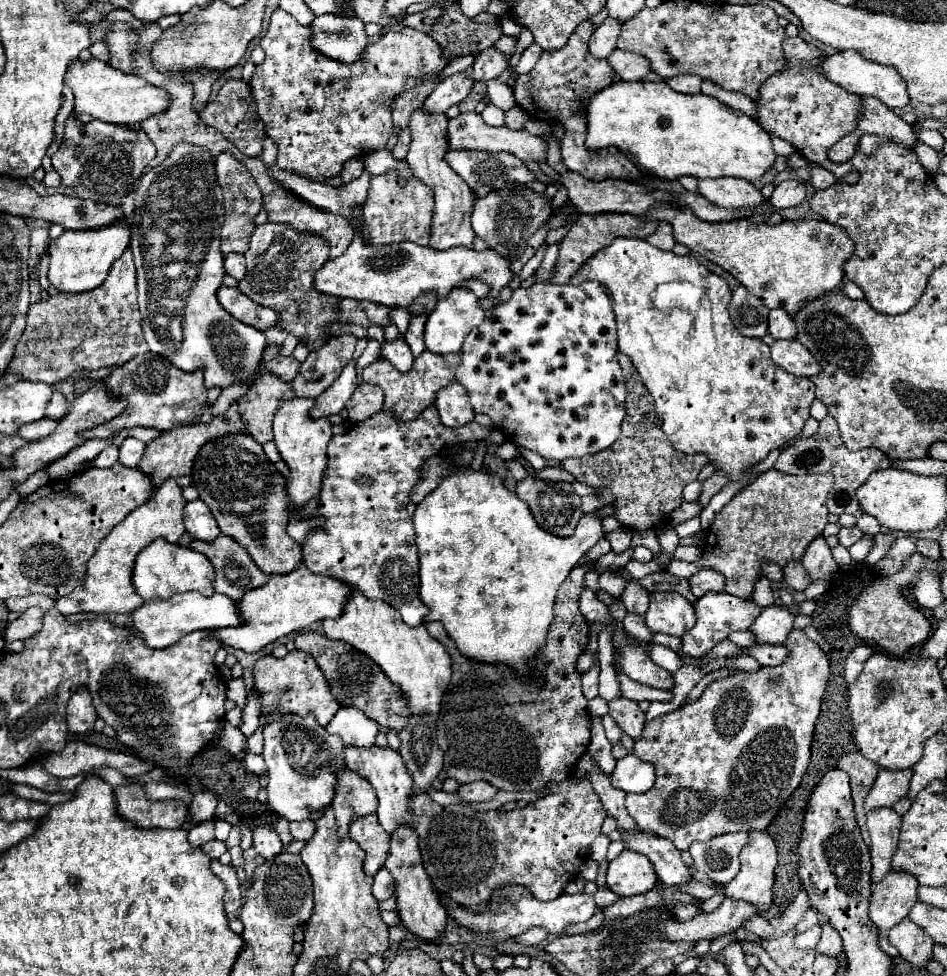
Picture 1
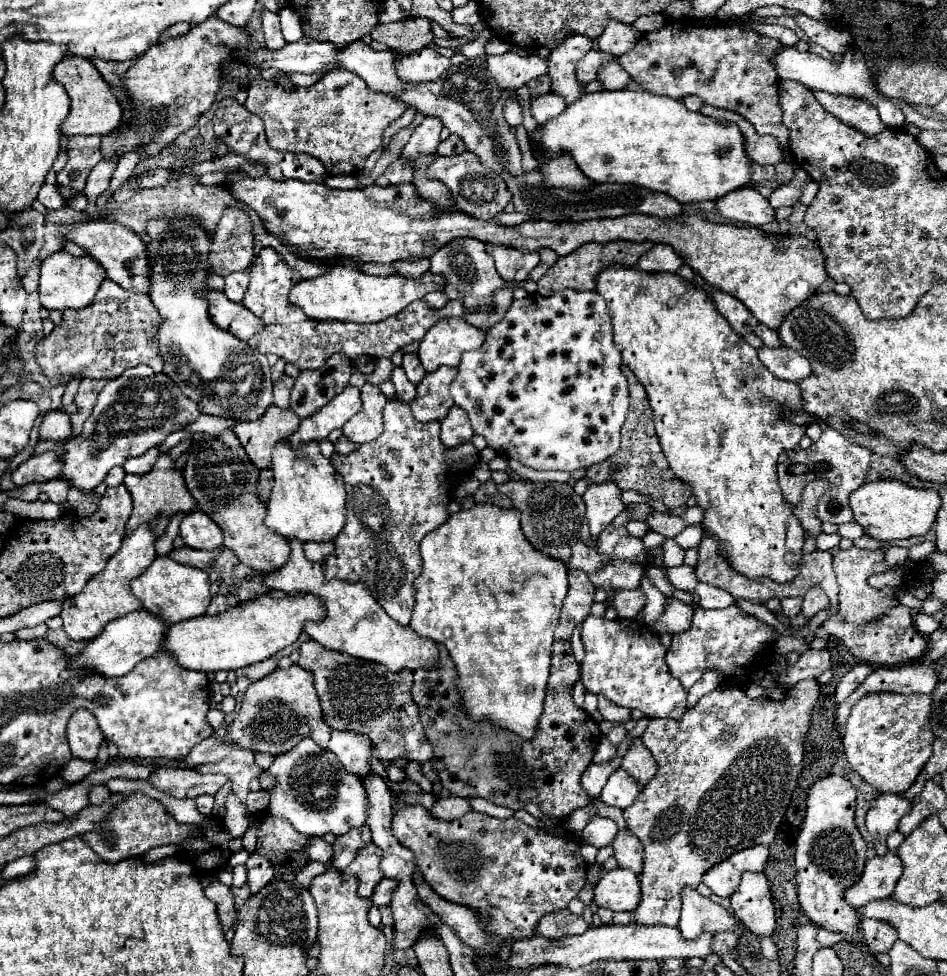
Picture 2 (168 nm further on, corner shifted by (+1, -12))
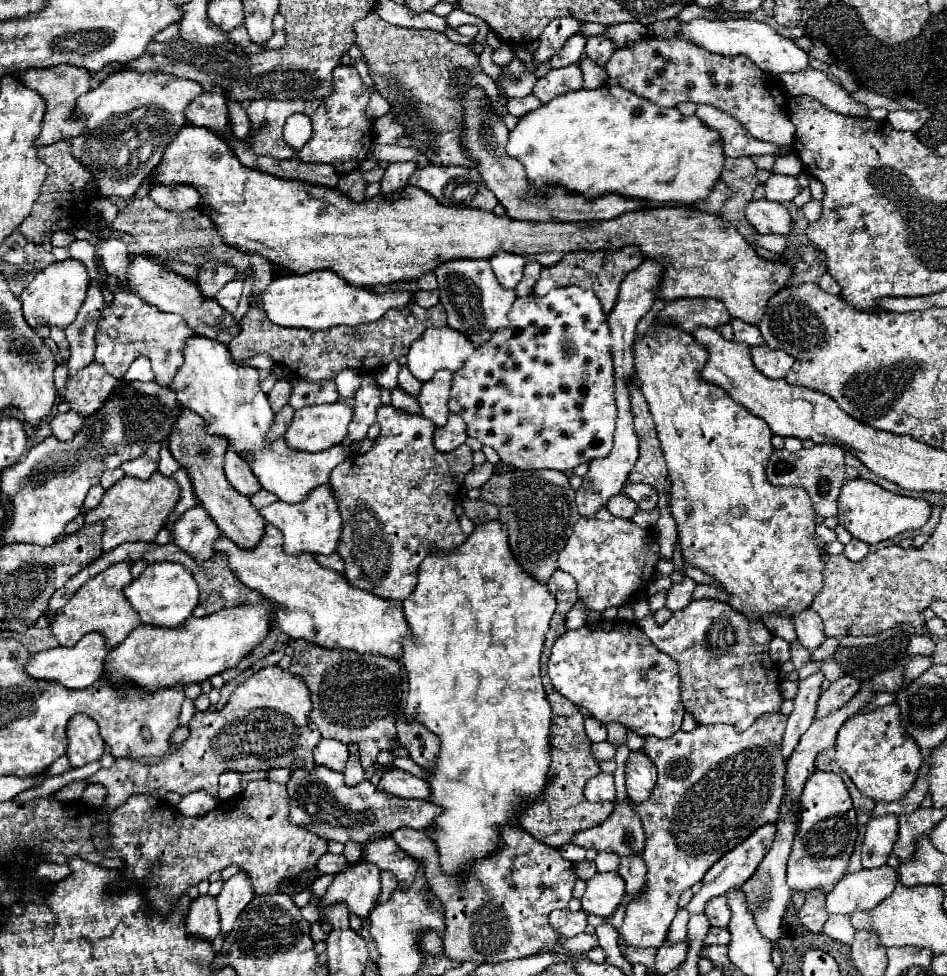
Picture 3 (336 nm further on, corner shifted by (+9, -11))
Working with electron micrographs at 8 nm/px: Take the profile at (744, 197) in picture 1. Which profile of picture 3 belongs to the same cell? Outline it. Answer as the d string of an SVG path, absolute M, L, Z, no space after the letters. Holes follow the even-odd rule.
M750 201L744 207L748 223L758 231L758 233L780 233L786 235L792 231L792 219L788 211L776 203L776 201Z

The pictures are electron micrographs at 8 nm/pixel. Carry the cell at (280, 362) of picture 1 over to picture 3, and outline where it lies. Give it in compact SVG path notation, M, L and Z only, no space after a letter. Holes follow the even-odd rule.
M284 379L276 381L276 385L272 387L272 391L268 393L268 399L270 399L270 407L272 407L274 413L278 413L278 411L288 403L290 389L292 389L290 381L284 381Z

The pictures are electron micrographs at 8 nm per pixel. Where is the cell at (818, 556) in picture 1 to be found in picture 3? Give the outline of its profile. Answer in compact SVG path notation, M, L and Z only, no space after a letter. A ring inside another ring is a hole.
M812 607L796 613L794 625L796 625L798 641L800 641L808 651L816 649L816 647L826 639L824 631L822 631L822 619L820 619L820 615L818 615Z

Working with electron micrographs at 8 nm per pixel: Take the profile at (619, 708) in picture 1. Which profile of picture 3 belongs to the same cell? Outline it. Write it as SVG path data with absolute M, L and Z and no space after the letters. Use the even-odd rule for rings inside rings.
M632 751L626 761L626 791L630 801L644 801L654 789L656 783L656 767L654 763L642 753Z

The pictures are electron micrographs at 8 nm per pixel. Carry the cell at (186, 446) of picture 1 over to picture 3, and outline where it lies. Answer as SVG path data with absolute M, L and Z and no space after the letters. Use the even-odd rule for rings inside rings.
M158 471L152 473L148 481L138 481L136 477L122 477L114 487L110 487L100 505L84 513L86 523L104 521L102 547L104 551L112 551L114 547L126 541L146 541L152 543L162 527L166 527L168 517L180 501L180 485L172 477L164 477Z

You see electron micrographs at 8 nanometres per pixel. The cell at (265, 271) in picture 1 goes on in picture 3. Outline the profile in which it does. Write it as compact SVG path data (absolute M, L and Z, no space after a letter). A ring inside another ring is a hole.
M258 303L250 305L248 313L240 321L242 331L230 341L228 349L236 359L250 359L254 355L270 355L274 363L286 365L298 377L308 381L334 379L342 369L350 367L362 373L376 373L392 359L408 353L408 347L414 339L418 339L428 327L444 327L446 311L444 305L438 303L430 309L424 309L416 303L408 303L404 311L388 311L384 319L364 327L330 327L324 331L312 329L294 329L294 327L276 327L268 315L264 315Z

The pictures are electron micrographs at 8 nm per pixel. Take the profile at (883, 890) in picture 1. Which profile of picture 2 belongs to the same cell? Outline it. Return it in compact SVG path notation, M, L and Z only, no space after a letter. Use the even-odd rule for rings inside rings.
M862 920L862 934L864 934L864 944L874 952L874 954L882 954L882 952L890 952L892 944L898 940L896 930L892 926L888 926L886 922L880 920Z

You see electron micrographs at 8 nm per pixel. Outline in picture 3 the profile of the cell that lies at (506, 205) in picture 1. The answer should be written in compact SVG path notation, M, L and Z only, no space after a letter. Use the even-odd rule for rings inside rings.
M498 251L496 255L490 257L490 265L492 265L492 271L494 271L498 283L506 289L514 289L518 285L518 281L522 279L526 259L522 255Z

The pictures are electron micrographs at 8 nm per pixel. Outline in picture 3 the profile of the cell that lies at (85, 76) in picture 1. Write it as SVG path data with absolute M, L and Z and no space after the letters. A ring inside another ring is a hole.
M60 65L60 67L48 67L48 69L28 69L28 71L22 71L18 77L20 81L24 81L28 89L34 89L36 93L40 93L48 103L42 131L36 139L36 145L48 145L58 139L72 139L84 131L84 121L74 119L76 99L90 91L90 81L92 81L92 75L84 67Z

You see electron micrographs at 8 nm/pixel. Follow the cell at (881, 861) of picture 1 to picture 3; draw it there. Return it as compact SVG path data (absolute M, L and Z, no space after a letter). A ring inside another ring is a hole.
M882 865L876 869L860 869L856 873L844 875L840 883L826 897L826 911L830 915L854 911L868 911L886 899L898 883L898 875L892 867Z

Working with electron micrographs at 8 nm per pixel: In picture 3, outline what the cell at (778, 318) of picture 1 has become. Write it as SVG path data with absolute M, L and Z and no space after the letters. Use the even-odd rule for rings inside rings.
M732 319L732 329L734 329L734 341L746 343L746 345L764 345L762 333L756 325L744 323L740 319Z

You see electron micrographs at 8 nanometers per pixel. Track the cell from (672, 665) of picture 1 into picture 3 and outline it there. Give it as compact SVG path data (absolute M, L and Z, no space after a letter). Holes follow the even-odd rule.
M700 599L690 601L688 607L674 613L664 625L656 625L654 617L648 615L642 621L636 621L642 631L652 639L652 643L670 655L678 663L678 677L682 689L684 709L690 711L698 723L730 723L740 731L750 727L754 719L764 713L776 713L782 703L778 669L770 659L770 641L772 633L764 627L760 619L748 619L744 613L732 609L728 603L720 603L716 599Z

